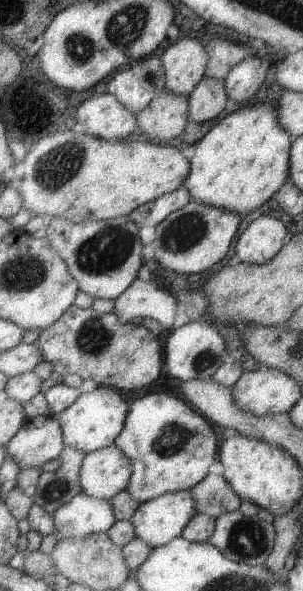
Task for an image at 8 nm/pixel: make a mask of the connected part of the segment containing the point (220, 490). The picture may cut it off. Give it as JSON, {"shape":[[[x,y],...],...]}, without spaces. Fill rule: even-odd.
{"shape":[[[208,473],[208,475],[191,490],[199,513],[217,519],[223,513],[236,511],[242,500],[231,488],[223,475]]]}

